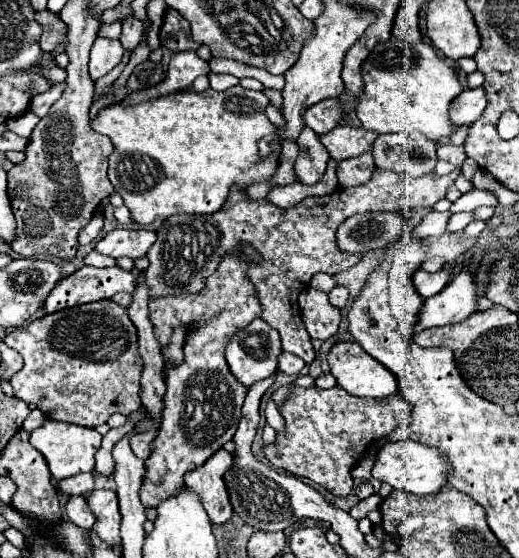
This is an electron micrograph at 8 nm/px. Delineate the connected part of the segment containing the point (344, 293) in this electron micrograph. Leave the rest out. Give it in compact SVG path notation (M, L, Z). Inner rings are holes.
M336 286L328 296L330 296L330 304L332 304L332 306L336 306L336 308L344 308L346 302L348 302L350 292L348 292L348 288L344 288L344 286Z

